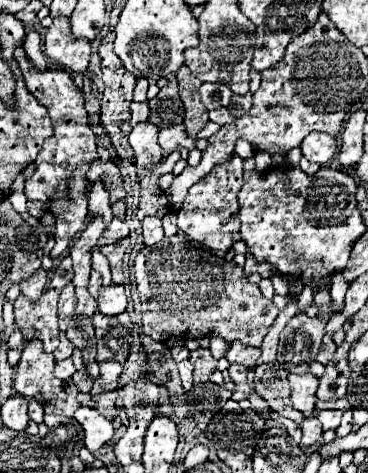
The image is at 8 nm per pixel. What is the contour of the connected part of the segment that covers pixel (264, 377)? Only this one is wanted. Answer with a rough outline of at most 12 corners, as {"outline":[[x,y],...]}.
{"outline":[[277,363],[255,369],[255,391],[271,411],[301,423],[289,401],[287,371]]}

